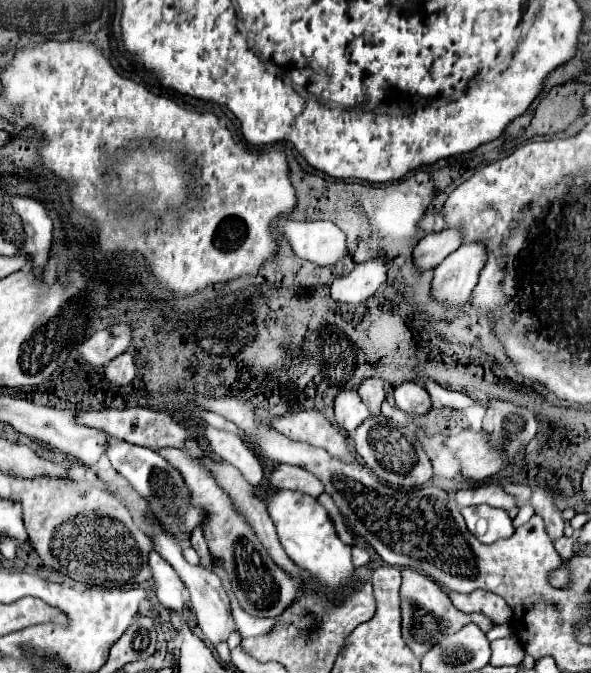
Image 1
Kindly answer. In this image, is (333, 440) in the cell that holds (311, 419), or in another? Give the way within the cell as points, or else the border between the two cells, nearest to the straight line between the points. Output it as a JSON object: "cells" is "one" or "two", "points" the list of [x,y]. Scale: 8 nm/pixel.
{"cells":"one","points":[[326,426]]}

